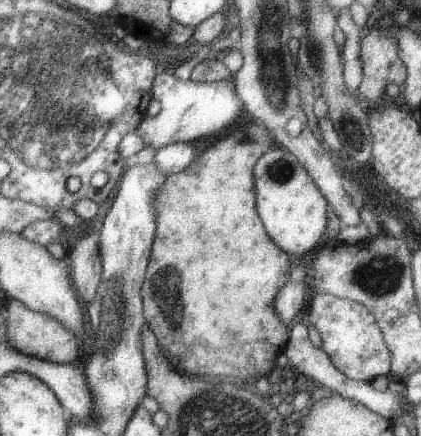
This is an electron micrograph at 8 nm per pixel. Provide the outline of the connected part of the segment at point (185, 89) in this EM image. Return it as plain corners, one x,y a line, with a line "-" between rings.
164,72
157,77
154,96
162,103
163,109
156,117
145,117
137,131
145,139
146,146
154,149
156,154
175,143
191,143
217,136
233,122
247,116
247,107
237,92
234,78
220,83
198,83
192,78
182,80
175,74

